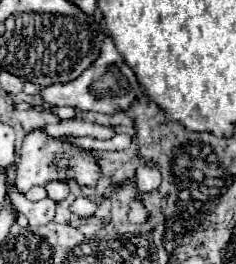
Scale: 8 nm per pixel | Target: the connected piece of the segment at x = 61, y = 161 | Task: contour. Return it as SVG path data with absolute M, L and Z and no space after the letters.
M40 128L32 130L26 134L20 156L18 156L18 166L16 166L16 186L20 192L30 190L32 186L46 186L50 180L76 180L82 186L94 186L98 182L100 170L96 160L86 154L82 148L76 148L66 142L58 142L46 134L40 132Z

